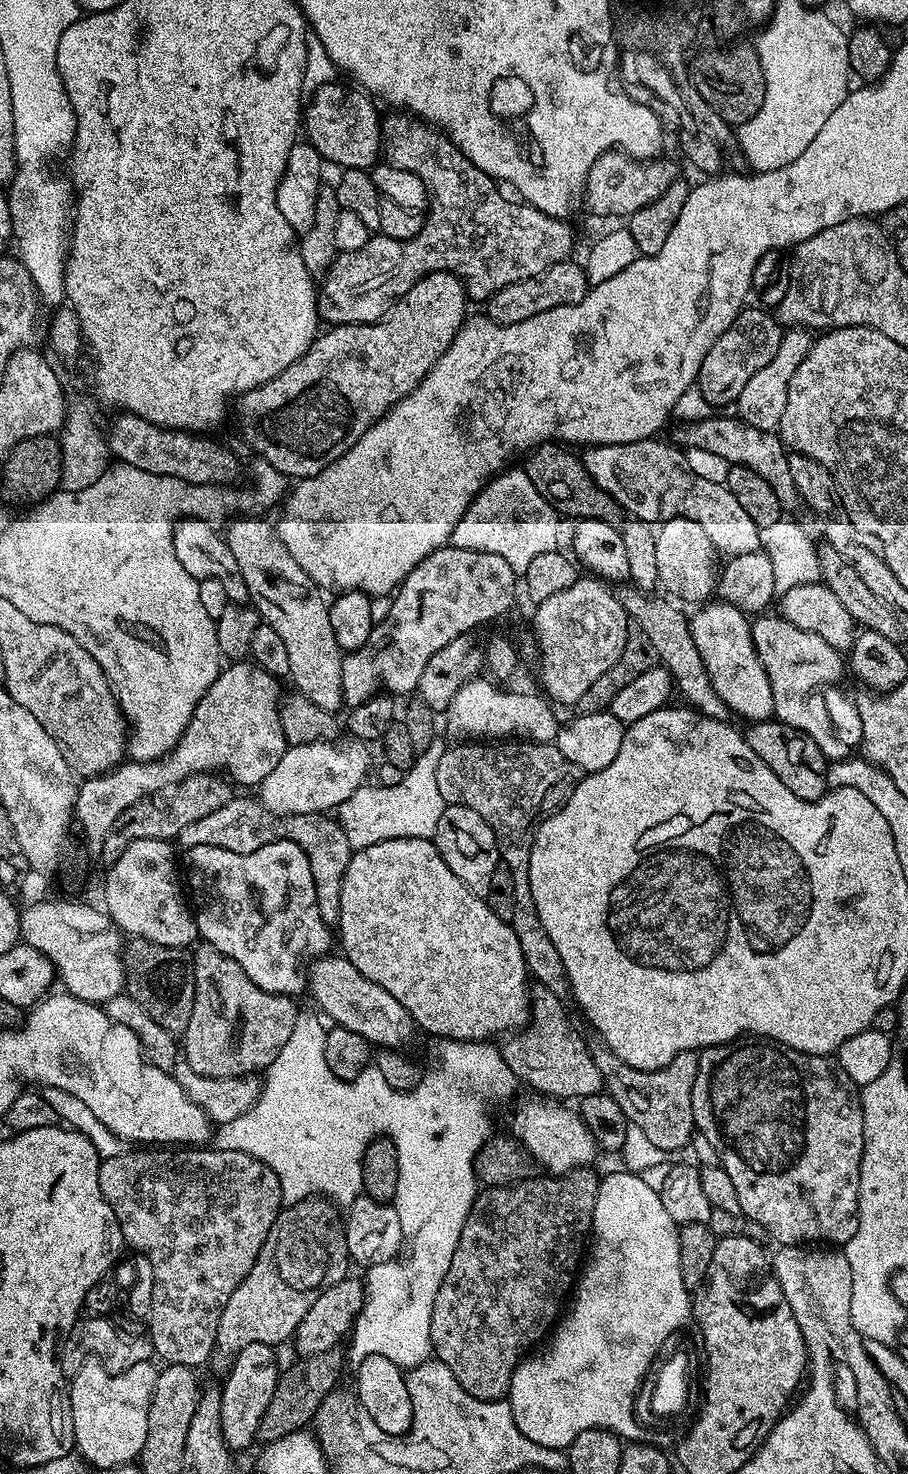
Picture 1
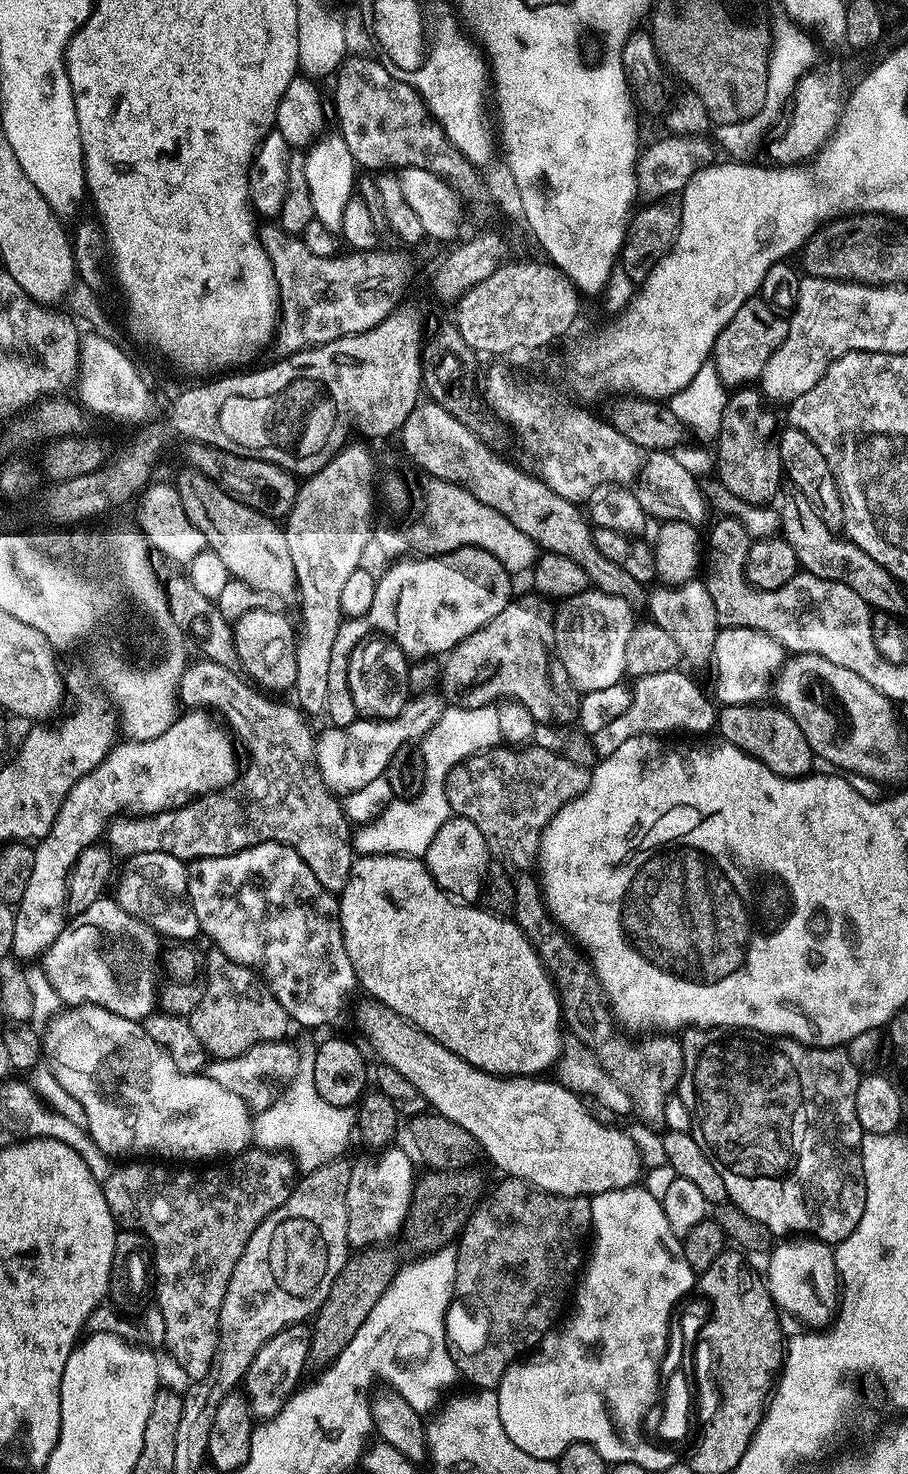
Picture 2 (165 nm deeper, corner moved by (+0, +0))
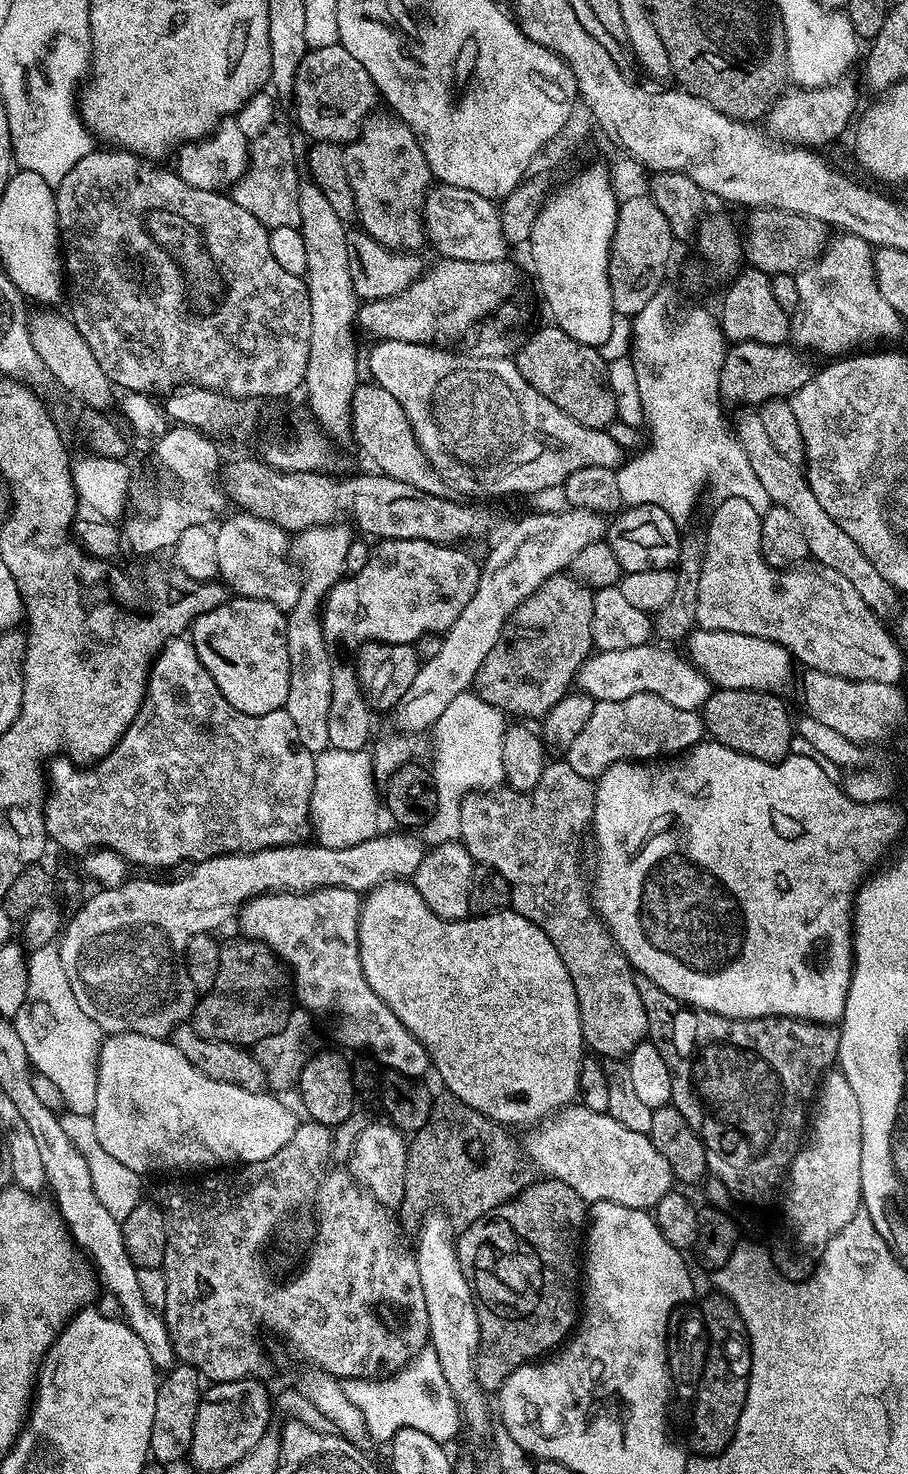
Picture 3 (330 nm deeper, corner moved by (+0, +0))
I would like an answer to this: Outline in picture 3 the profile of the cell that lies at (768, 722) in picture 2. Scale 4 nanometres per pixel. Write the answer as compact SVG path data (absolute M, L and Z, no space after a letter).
M722 688L709 697L702 709L707 735L715 743L738 754L758 758L767 764L779 764L793 751L794 720L788 717L788 708L779 695L771 692L743 692Z

